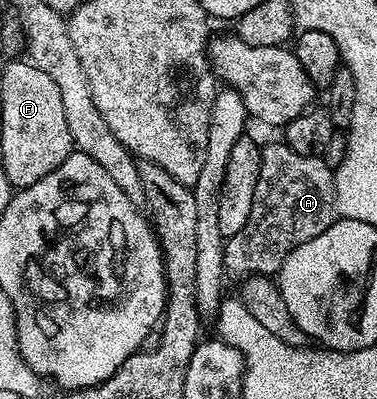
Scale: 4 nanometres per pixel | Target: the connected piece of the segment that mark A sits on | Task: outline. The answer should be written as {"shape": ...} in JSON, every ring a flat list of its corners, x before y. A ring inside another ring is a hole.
{"shape":[[265,146,261,152,259,168,259,184,255,184,255,200,251,200,251,216,247,216,247,224,235,232,233,238,225,243,225,273,230,277,260,277,280,275,287,256,299,244,307,244,307,240,315,240,319,232,323,232,335,221,335,195,331,166,325,163,324,157,299,156,290,146]]}

